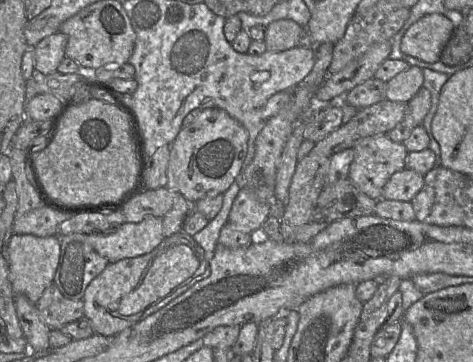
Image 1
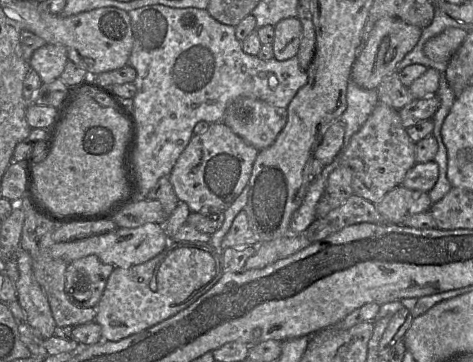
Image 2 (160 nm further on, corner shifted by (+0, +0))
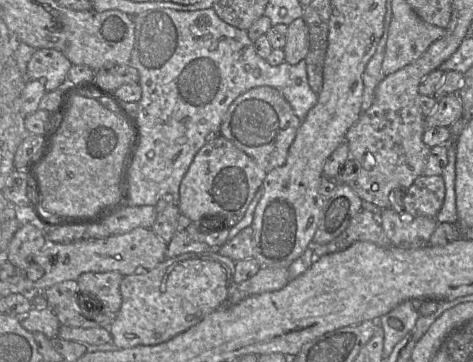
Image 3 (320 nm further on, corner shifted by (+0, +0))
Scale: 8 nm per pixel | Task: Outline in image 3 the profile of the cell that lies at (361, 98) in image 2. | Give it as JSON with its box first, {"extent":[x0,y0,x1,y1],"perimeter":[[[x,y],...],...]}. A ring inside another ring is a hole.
{"extent":[361,9,391,113],"perimeter":[[[387,9],[384,20],[383,35],[380,39],[375,54],[369,60],[363,73],[364,92],[363,92],[363,101],[361,104],[362,113],[370,108],[374,100],[375,90],[377,86],[386,77],[382,72],[382,63],[385,56],[390,23],[391,23],[391,9]]]}

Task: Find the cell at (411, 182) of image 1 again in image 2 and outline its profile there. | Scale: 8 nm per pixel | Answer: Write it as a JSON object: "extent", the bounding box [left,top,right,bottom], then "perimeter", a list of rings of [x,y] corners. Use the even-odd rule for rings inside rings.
{"extent":[373,185,433,224],"perimeter":[[[398,185],[373,204],[387,223],[402,224],[409,215],[429,212],[433,203],[428,193]]]}

